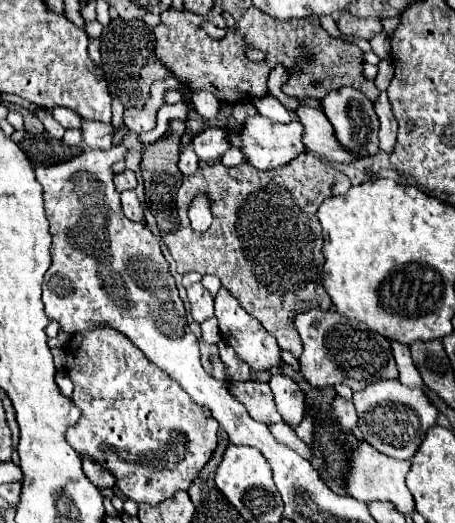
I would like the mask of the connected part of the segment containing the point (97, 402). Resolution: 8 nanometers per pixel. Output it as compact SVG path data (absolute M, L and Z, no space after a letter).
M94 328L74 334L66 346L66 372L74 384L72 402L80 408L76 426L70 426L66 440L80 456L98 460L112 476L122 494L134 502L158 506L166 494L188 490L192 478L208 464L216 450L218 422L204 414L204 410L186 396L182 386L170 378L162 368L152 364L122 332L114 328Z

